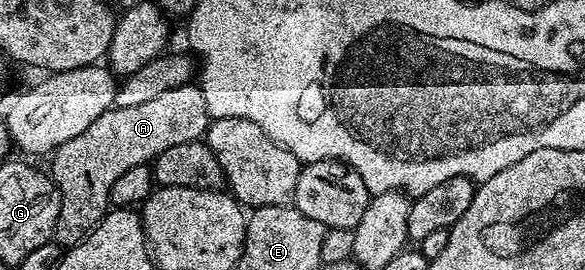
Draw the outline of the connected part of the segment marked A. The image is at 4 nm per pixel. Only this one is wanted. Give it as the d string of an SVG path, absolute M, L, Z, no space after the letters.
M198 83L182 84L173 90L165 90L153 102L145 102L141 106L111 107L97 122L91 123L86 130L81 130L77 138L69 138L50 157L49 175L59 189L59 213L53 233L54 243L66 250L77 246L93 231L109 211L111 204L111 187L125 170L133 170L133 166L150 165L172 146L181 146L181 142L202 141L207 131L209 117L205 106L205 94L201 94Z

